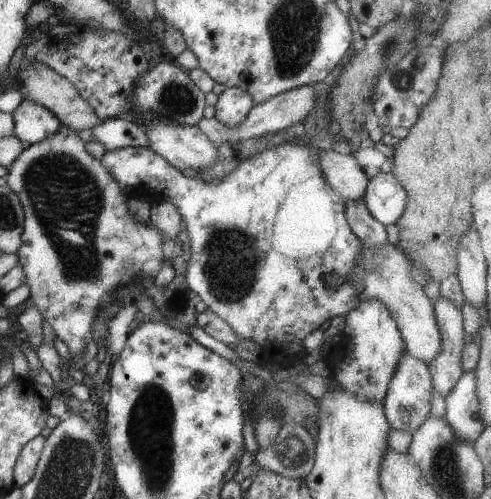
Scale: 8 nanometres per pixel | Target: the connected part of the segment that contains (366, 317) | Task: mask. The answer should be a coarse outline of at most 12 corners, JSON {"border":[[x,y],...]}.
{"border":[[378,298],[345,317],[350,358],[324,360],[358,400],[382,402],[405,350]]}

